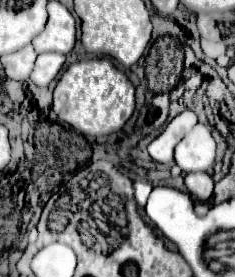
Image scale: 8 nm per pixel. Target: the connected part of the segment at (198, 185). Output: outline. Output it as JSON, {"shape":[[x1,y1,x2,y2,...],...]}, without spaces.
{"shape":[[201,172,201,174,187,174,185,176,185,186,189,190,191,196,195,196,197,200,203,200,203,202,209,202,211,196,213,196,213,178,207,174,207,172]]}

